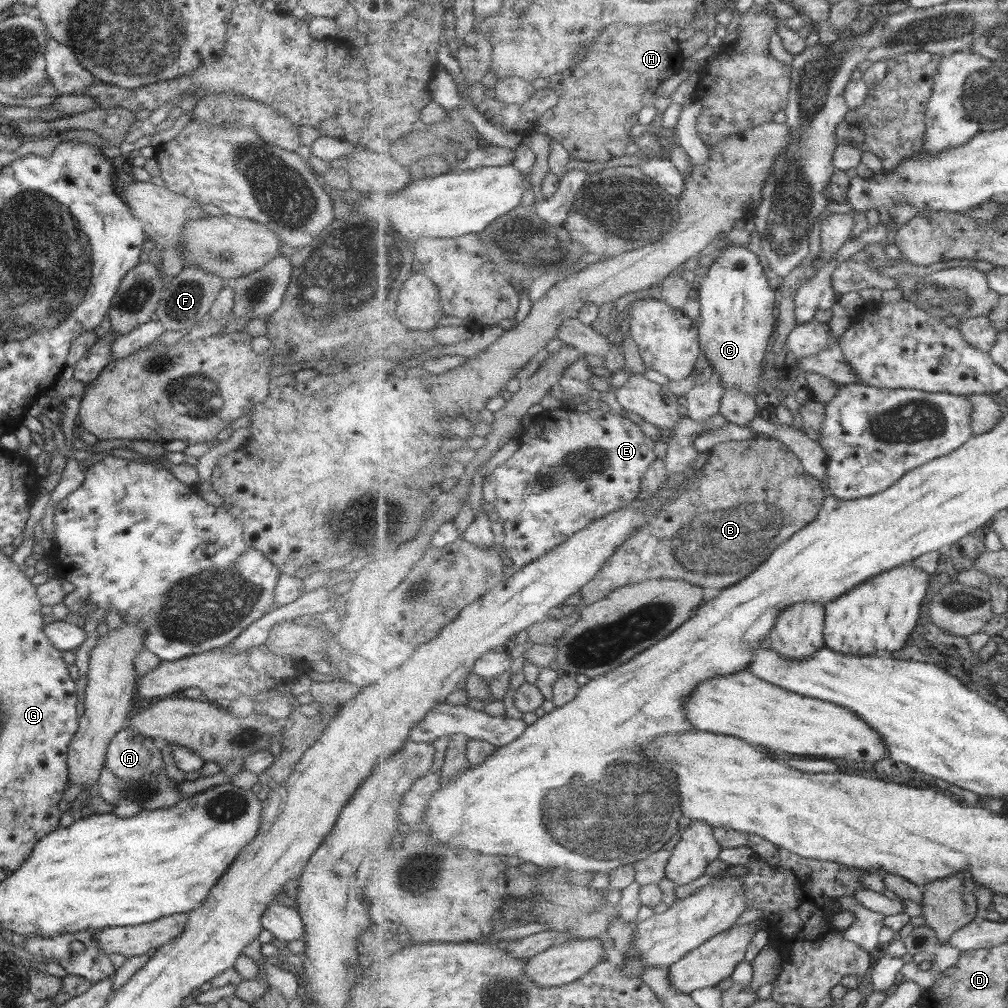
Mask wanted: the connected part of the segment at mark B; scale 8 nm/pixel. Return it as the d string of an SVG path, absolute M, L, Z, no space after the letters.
M754 437L725 441L710 449L707 466L686 487L679 487L670 503L659 510L648 526L639 528L631 540L602 566L590 584L581 590L585 605L601 601L611 592L645 580L679 579L718 590L727 589L749 578L787 540L817 520L826 501L822 482L803 468L799 457L777 439Z

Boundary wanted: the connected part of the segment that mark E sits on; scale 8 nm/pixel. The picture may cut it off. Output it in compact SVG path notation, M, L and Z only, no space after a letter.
M563 406L543 410L532 417L532 423L518 436L519 448L504 463L490 469L483 480L483 500L489 502L503 525L503 546L516 570L539 560L545 553L592 523L615 511L629 507L641 492L643 474L657 460L655 441L637 423L604 406L589 411L573 412Z

